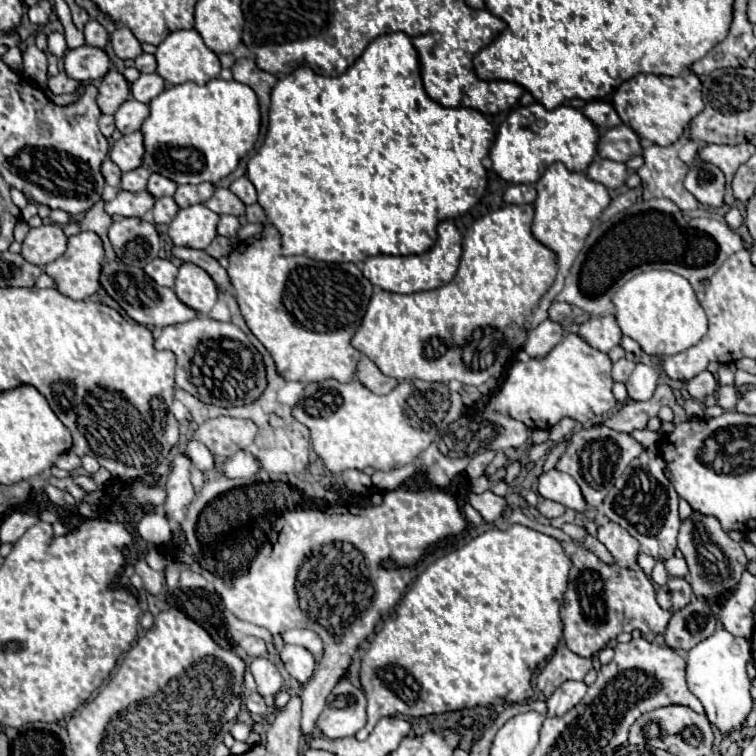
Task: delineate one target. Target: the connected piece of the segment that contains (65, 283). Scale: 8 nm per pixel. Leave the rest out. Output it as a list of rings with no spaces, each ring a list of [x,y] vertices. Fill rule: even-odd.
[[[82,231],[68,239],[66,253],[56,261],[48,263],[44,267],[44,273],[48,273],[56,281],[60,293],[66,293],[72,299],[88,299],[100,289],[100,271],[104,261],[106,261],[106,253],[102,247],[102,239],[92,231]]]

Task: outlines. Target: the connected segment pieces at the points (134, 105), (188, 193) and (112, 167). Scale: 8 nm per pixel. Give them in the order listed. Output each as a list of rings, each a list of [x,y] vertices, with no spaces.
[[[128,99],[126,103],[120,105],[120,109],[116,111],[116,129],[120,133],[134,133],[140,129],[142,121],[150,115],[150,107],[146,103],[140,103],[136,99]]]
[[[200,183],[200,185],[180,185],[176,189],[176,203],[180,207],[190,207],[190,205],[196,205],[196,203],[206,203],[212,193],[214,193],[214,185],[212,183]]]
[[[108,157],[104,163],[102,163],[102,173],[106,177],[106,183],[112,185],[112,187],[118,187],[120,185],[120,177],[122,177],[122,171],[118,169],[118,165]]]

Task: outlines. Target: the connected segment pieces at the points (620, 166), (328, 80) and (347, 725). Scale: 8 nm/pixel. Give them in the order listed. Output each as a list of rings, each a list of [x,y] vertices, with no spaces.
[[[596,157],[592,161],[592,165],[588,167],[586,175],[590,179],[606,185],[608,189],[616,189],[616,187],[622,187],[626,183],[628,167],[626,167],[626,163],[618,163],[618,161]]]
[[[386,33],[376,37],[360,55],[360,59],[340,77],[324,77],[314,73],[310,67],[298,67],[290,75],[282,77],[272,89],[270,103],[270,125],[260,151],[248,163],[248,179],[258,191],[258,203],[266,209],[268,221],[282,233],[284,255],[306,255],[316,261],[350,261],[360,263],[370,255],[420,255],[434,247],[440,221],[454,219],[470,211],[486,191],[488,175],[482,165],[494,141],[494,129],[490,121],[476,109],[456,107],[448,109],[432,101],[422,85],[418,51],[406,33]]]
[[[340,679],[338,685],[330,691],[326,707],[318,717],[318,729],[330,729],[330,739],[338,739],[352,737],[364,725],[366,725],[366,695],[358,687],[354,687],[348,679]]]

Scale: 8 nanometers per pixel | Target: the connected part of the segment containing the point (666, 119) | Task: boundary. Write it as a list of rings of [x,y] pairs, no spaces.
[[[684,71],[678,77],[640,73],[616,89],[612,103],[624,125],[632,127],[642,139],[650,139],[658,145],[674,145],[682,137],[688,123],[704,109],[702,81],[690,71]]]

